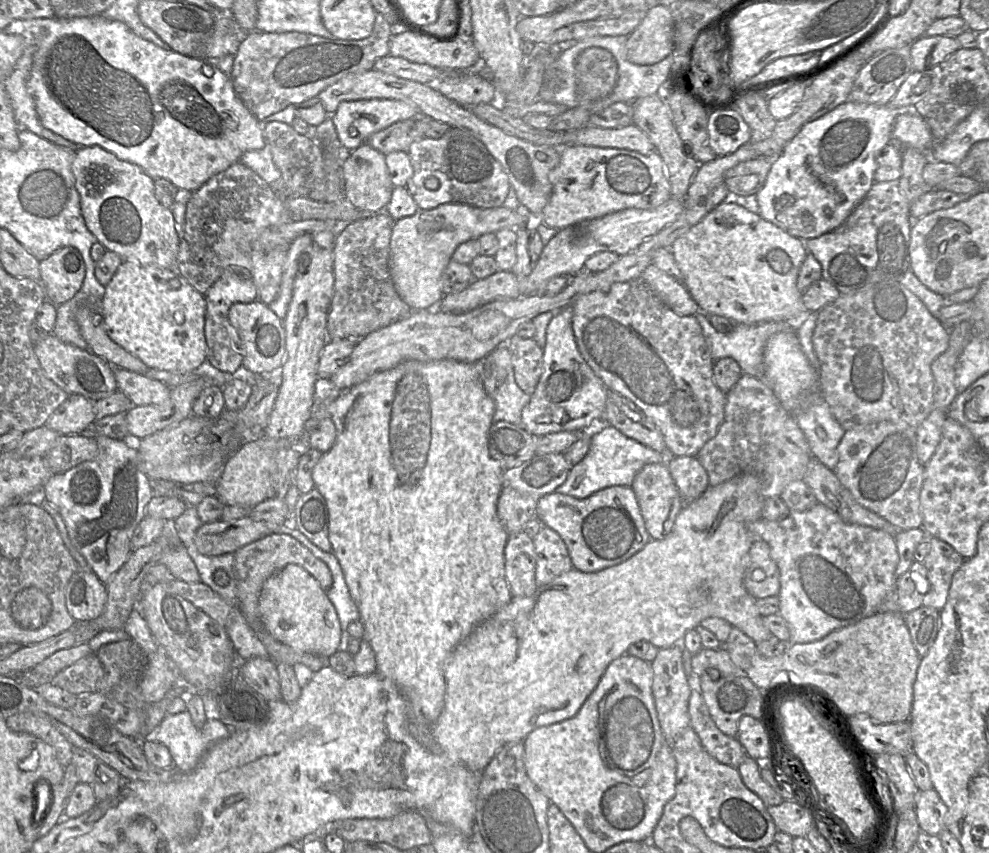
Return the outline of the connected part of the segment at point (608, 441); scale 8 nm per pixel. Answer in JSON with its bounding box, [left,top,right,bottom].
[556,423,666,499]

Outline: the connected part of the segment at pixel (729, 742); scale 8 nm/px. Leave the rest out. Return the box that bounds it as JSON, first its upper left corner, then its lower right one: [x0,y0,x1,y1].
[688,688,748,768]

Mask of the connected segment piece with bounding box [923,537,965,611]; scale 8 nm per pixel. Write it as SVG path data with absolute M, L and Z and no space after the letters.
M929 537L930 551L925 557L923 564L927 569L927 577L930 589L923 599L923 606L932 607L941 611L947 603L952 578L956 571L964 563L962 557L950 544L936 537Z

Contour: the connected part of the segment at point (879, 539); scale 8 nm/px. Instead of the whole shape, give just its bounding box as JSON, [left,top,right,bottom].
[748,503,899,643]

